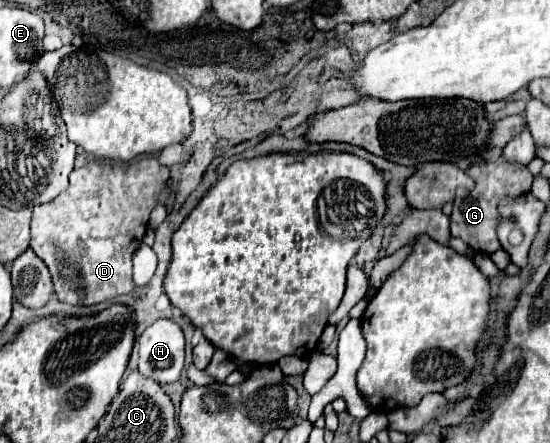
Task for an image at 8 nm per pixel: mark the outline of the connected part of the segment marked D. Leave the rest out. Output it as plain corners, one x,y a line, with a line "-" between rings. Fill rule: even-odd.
142,158
128,166
110,166
92,160
86,166
72,170
68,190
58,194
52,202
34,206
30,222
30,248
48,266
54,282
54,292
60,302
72,306
92,306
120,294
130,294
134,290
132,254
138,244
142,244
142,236
148,228
148,216
158,204
158,198
166,188
168,178
170,168
162,166
158,158

